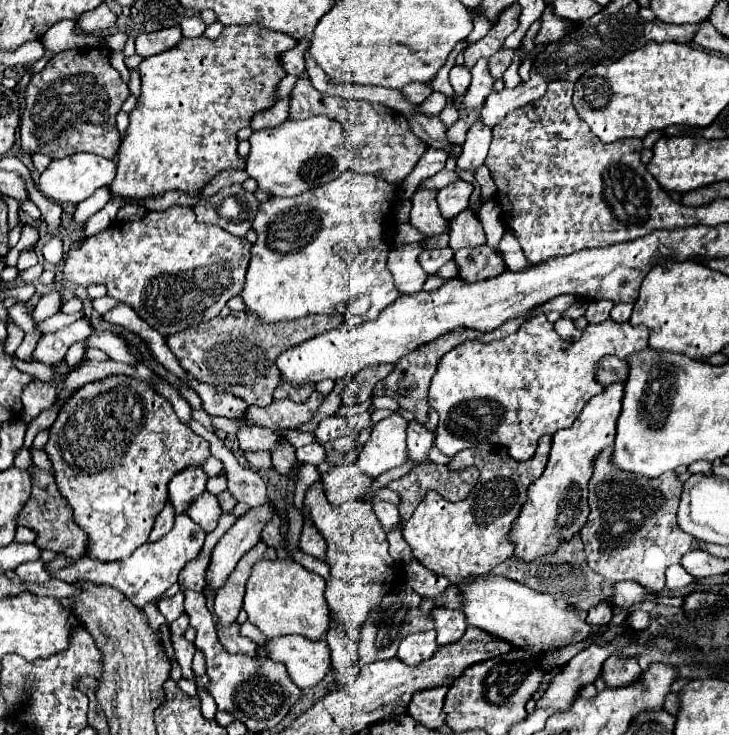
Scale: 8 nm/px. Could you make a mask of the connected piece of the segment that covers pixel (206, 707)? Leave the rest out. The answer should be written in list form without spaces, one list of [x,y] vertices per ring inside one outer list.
[[[198,688],[198,696],[200,696],[200,700],[202,700],[202,714],[204,714],[206,718],[214,718],[214,714],[218,712],[214,698],[212,698],[204,688]]]

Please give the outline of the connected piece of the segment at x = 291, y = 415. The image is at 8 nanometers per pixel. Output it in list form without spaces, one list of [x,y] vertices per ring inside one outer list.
[[[314,390],[312,396],[304,404],[294,404],[292,400],[274,400],[270,406],[248,408],[248,420],[244,424],[260,424],[260,428],[298,428],[300,424],[314,418],[322,402],[326,400],[326,394]]]

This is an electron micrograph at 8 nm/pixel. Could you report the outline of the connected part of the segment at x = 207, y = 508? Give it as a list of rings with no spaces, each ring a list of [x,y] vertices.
[[[204,492],[202,496],[198,496],[194,500],[194,504],[186,512],[188,512],[188,516],[192,516],[192,520],[196,524],[202,526],[204,532],[212,532],[216,528],[216,524],[218,524],[220,514],[222,514],[218,498],[212,496],[212,494],[208,494],[208,492]]]

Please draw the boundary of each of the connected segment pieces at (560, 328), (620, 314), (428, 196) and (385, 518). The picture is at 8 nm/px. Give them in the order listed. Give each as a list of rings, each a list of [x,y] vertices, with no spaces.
[[[568,318],[558,320],[558,322],[554,324],[554,328],[556,328],[558,336],[562,336],[562,338],[564,338],[564,340],[568,340],[568,342],[578,340],[578,338],[582,336],[582,330],[578,330],[578,328],[574,326],[574,322],[572,322],[572,320],[568,320]]]
[[[616,304],[610,312],[610,318],[616,322],[626,322],[630,318],[630,312],[632,312],[632,304]]]
[[[420,190],[412,196],[412,212],[410,212],[410,224],[420,230],[426,238],[440,236],[448,228],[448,220],[442,218],[438,204],[436,204],[436,192],[432,190]]]
[[[374,498],[372,506],[374,506],[374,512],[376,512],[376,516],[382,522],[382,526],[384,526],[386,532],[392,532],[394,528],[398,528],[402,524],[400,512],[398,512],[396,506],[390,506],[388,502],[384,502],[380,498]]]

